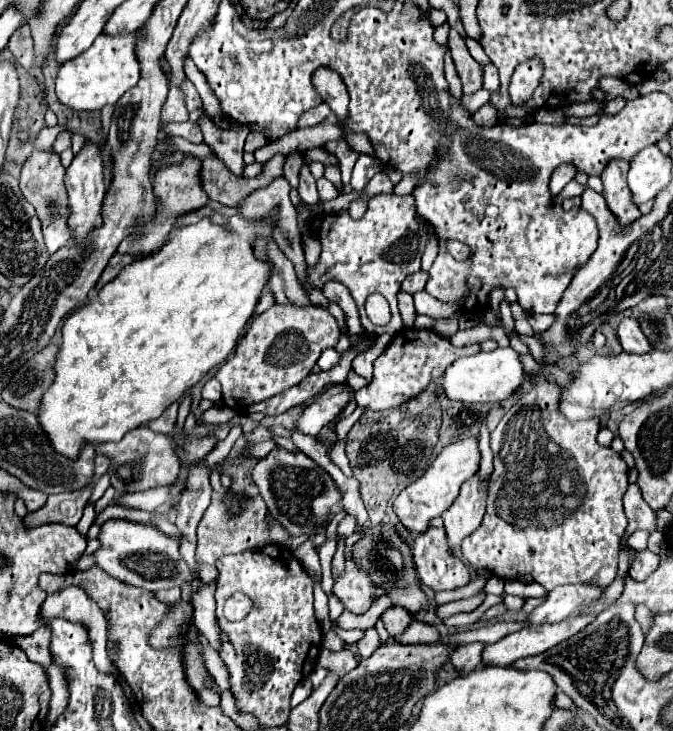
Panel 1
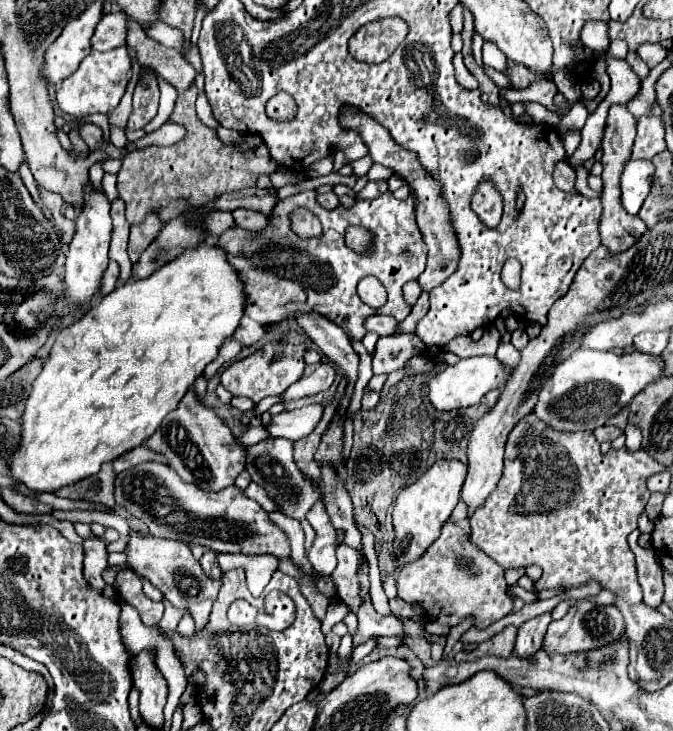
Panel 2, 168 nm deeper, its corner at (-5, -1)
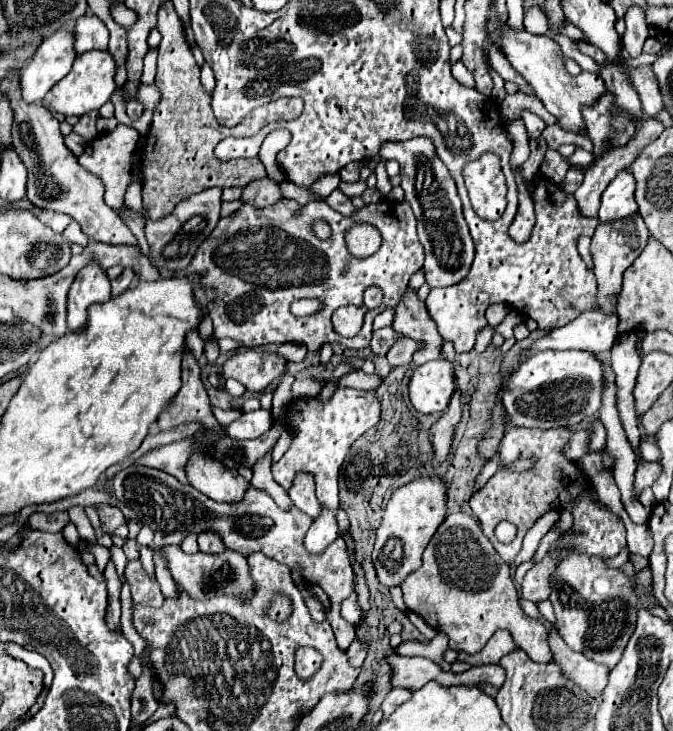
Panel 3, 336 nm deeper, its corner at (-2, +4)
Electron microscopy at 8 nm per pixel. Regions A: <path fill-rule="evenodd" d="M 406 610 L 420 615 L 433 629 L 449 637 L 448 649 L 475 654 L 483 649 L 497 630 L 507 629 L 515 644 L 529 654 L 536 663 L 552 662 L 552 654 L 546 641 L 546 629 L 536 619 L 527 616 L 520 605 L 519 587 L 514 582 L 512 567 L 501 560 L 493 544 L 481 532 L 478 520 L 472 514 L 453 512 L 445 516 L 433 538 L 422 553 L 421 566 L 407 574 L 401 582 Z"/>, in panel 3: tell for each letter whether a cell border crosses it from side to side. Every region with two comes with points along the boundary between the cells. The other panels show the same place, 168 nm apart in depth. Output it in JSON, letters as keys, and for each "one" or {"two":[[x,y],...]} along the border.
{"A":"one"}

